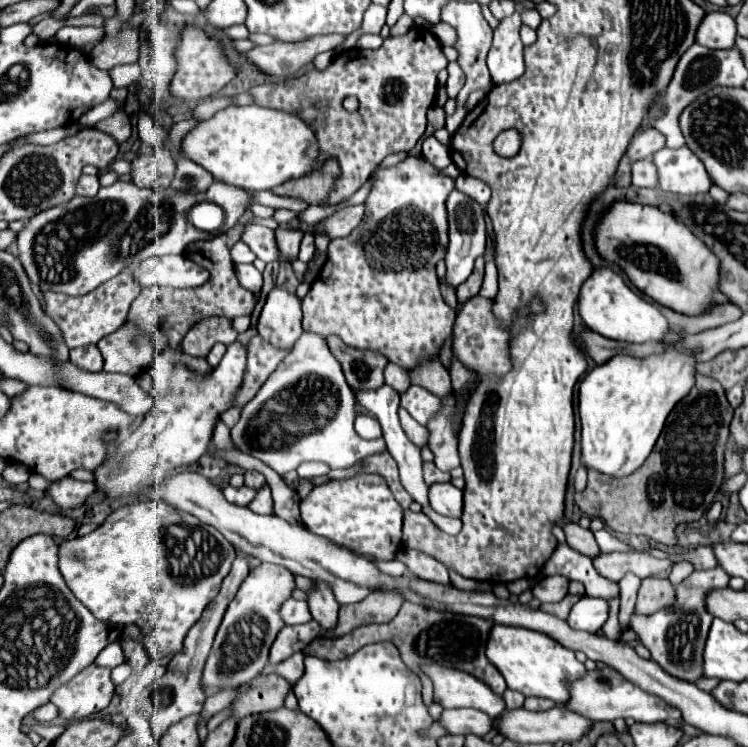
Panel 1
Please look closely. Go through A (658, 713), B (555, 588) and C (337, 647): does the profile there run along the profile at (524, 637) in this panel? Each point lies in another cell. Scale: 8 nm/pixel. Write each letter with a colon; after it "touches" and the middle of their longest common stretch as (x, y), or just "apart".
A: touches (571, 687)
B: apart
C: touches (492, 662)

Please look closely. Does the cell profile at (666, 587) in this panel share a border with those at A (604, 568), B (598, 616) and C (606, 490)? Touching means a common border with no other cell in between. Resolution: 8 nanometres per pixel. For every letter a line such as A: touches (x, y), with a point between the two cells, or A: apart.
A: touches (653, 576)
B: apart
C: apart

